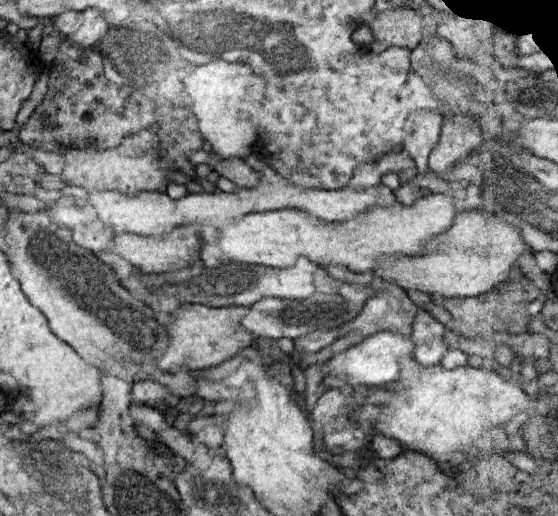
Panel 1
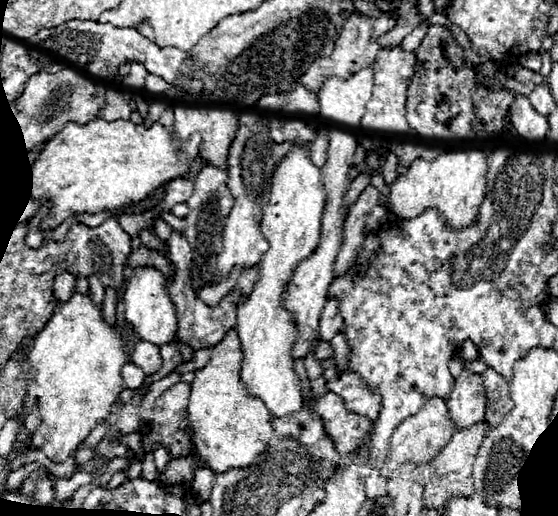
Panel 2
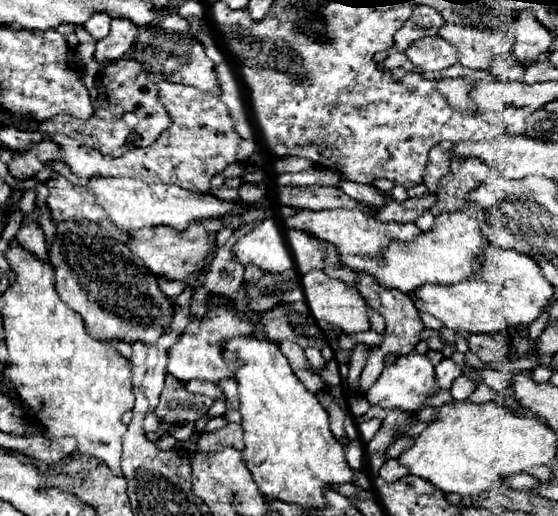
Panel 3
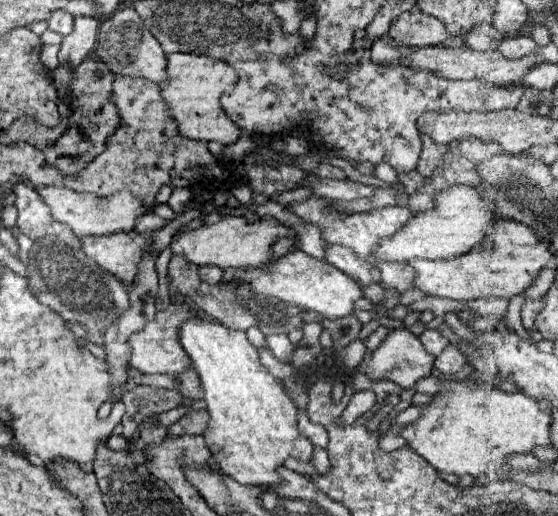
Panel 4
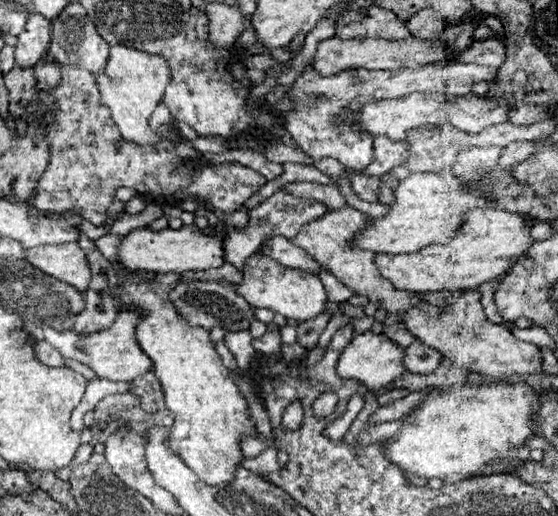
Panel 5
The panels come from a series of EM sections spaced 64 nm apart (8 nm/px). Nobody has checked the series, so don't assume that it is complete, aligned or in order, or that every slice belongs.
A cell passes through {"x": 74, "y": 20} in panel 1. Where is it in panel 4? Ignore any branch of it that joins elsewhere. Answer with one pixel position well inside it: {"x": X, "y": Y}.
{"x": 61, "y": 22}

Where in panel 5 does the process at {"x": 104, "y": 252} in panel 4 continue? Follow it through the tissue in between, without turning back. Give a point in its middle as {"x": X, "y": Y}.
{"x": 66, "y": 263}

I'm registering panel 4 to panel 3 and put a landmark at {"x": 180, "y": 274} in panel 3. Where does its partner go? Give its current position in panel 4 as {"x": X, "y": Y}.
{"x": 141, "y": 273}

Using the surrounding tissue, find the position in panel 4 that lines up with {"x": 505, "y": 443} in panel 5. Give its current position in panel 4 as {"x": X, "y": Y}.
{"x": 531, "y": 455}

